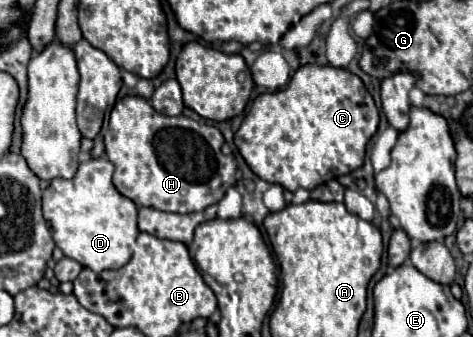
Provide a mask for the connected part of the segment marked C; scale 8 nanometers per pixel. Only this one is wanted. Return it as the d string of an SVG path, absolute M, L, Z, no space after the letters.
M310 63L302 65L284 89L276 93L264 93L254 99L240 129L234 135L234 143L242 153L244 161L260 179L268 183L278 183L288 191L296 191L298 187L312 191L314 187L334 177L358 169L364 161L366 145L376 133L376 129L378 109L362 79L346 69Z

